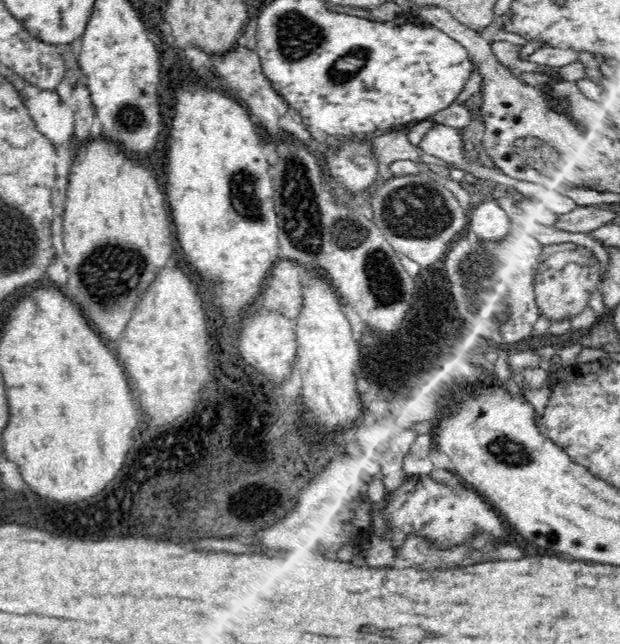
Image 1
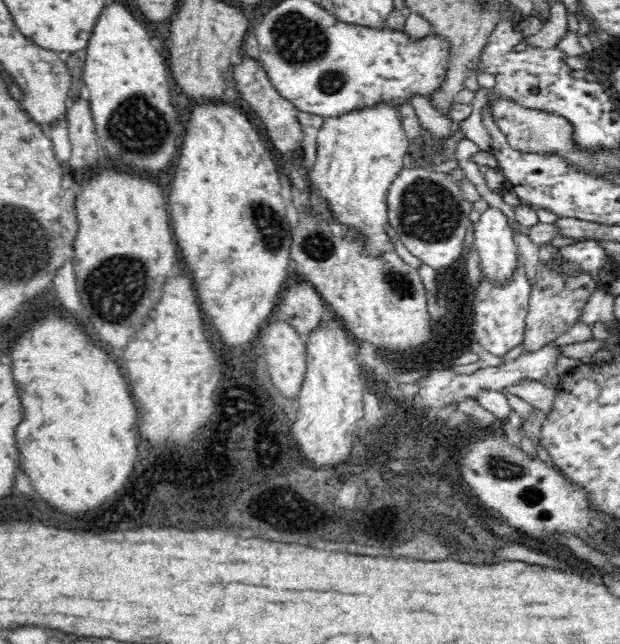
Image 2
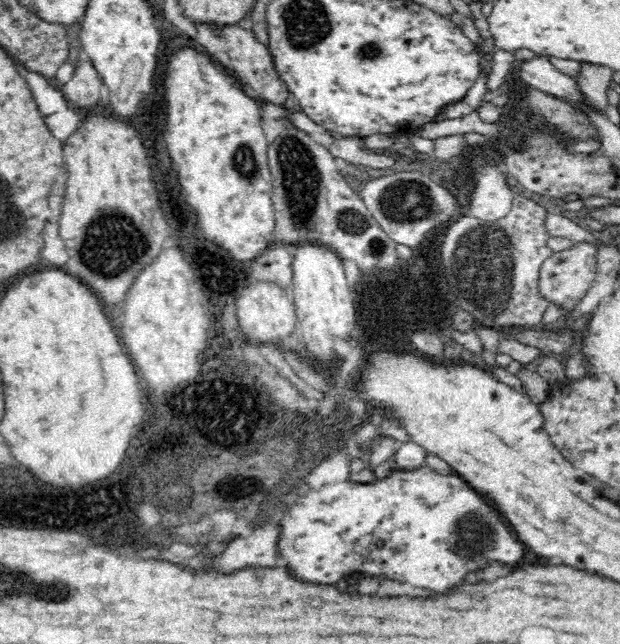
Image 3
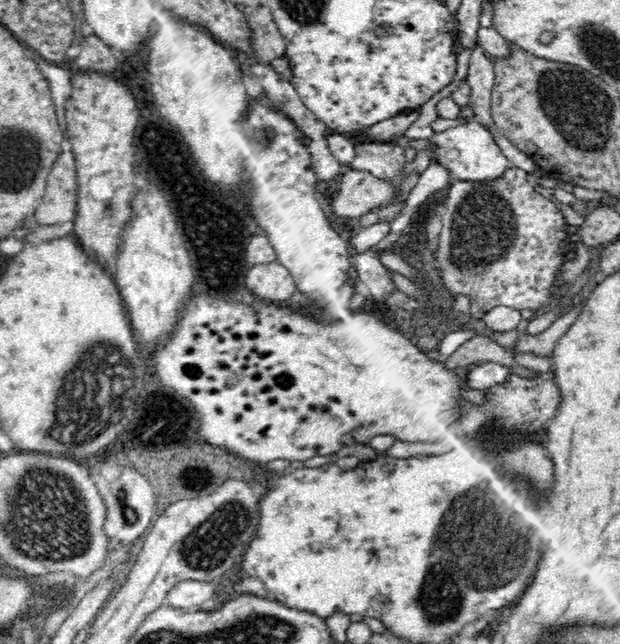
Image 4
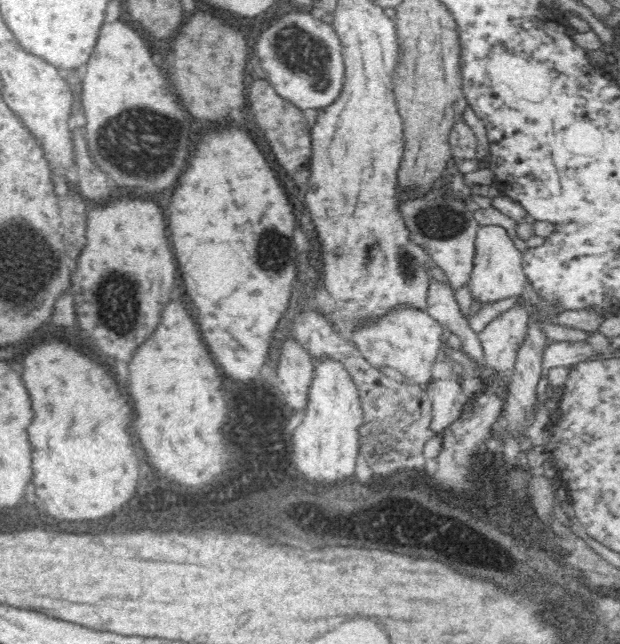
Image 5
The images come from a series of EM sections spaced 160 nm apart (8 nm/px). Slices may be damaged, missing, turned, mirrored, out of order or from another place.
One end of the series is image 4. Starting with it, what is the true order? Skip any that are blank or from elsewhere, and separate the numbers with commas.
4, 3, 1, 2, 5

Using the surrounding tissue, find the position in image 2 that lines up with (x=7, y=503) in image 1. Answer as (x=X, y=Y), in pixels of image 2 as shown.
(x=11, y=498)

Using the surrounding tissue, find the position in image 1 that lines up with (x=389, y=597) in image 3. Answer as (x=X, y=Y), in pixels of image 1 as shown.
(x=393, y=592)

